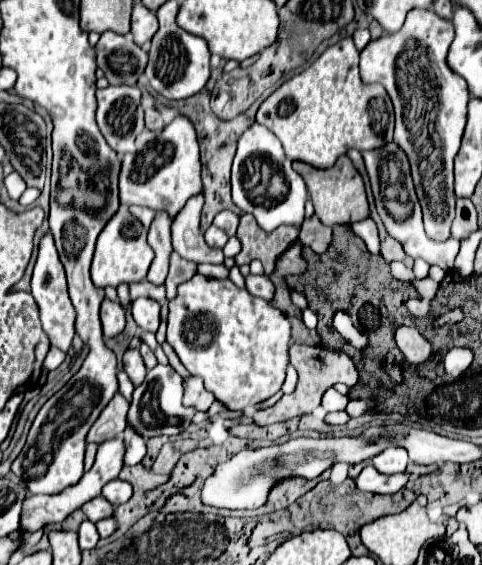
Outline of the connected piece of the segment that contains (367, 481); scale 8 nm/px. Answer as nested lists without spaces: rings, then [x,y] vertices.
[[[366,466],[360,476],[356,478],[356,486],[362,492],[374,492],[374,494],[396,494],[406,482],[410,480],[408,472],[396,474],[396,476],[386,476],[382,472],[376,472],[376,468]]]

